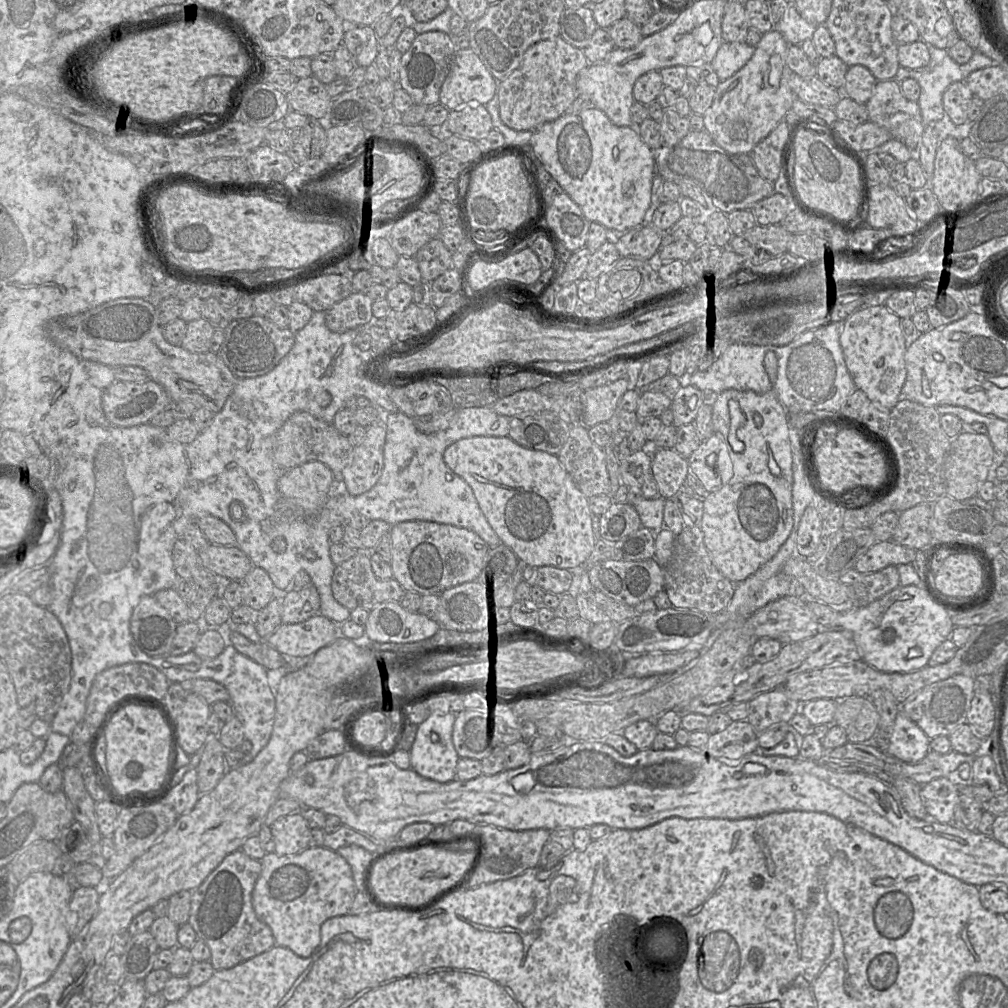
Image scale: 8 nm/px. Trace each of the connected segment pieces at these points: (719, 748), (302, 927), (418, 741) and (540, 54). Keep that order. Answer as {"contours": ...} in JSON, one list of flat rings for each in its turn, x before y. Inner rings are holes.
{"contours":[[[732,721,723,731,710,734,706,753,714,758,727,758,725,763,736,766,743,756,758,749,758,735,749,721]],[[308,847,295,855,266,853,260,860,261,874,256,881,252,903,258,918,272,931,276,945,292,950,300,957,309,957,321,942,321,925,329,918,349,913,356,895,356,885,348,862,326,847]],[[435,710,418,726,416,738,410,750,411,769,418,775,439,783,447,783,456,779,456,766,460,757,452,742,455,718,454,713]],[[560,36,533,44,525,52,520,66,498,83,499,118,515,131,533,131,558,119,578,97,577,79,589,65,583,50]]]}

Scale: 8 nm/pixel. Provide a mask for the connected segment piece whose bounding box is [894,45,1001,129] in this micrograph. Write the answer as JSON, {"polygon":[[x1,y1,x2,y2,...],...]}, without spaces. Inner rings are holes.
{"polygon":[[929,45,930,62,925,67,917,69,909,69,904,67,899,67,894,79,897,82,902,82,906,78,915,79,920,86,920,96,917,101,921,116,925,126,931,122,937,122,945,116,945,110,943,107,943,94,945,90,954,82,965,81,966,78,978,69,989,67,997,64,993,59,981,53,980,51,975,51,971,59,964,64,957,63,948,53,948,49,937,48,934,45]]}

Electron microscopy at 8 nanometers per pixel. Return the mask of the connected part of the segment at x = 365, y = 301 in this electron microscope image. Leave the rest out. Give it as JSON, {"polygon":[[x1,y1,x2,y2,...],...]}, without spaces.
{"polygon":[[353,291,325,311,327,327,336,333,376,321,376,299,371,292]]}

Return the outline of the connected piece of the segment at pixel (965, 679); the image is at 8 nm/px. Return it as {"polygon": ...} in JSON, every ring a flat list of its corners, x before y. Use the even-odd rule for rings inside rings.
{"polygon":[[962,674,925,686,901,705,901,710,927,735,929,739,948,736,967,723,967,714,974,696,976,679]]}

